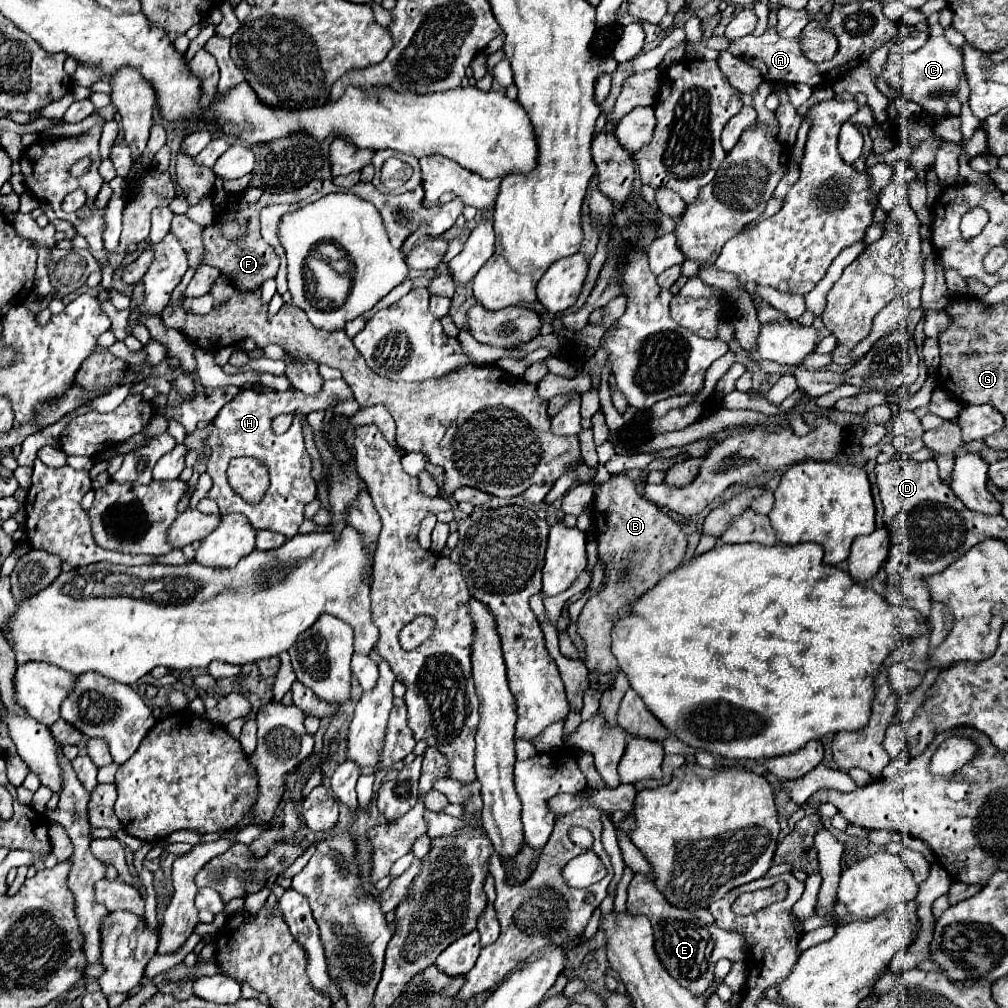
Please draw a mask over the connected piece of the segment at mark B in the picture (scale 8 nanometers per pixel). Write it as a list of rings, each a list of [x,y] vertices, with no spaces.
[[[613,475],[601,483],[593,503],[595,527],[599,531],[599,557],[605,561],[605,589],[591,597],[579,615],[579,635],[587,649],[587,669],[619,671],[617,659],[611,653],[611,627],[619,617],[625,617],[631,603],[647,593],[655,583],[677,569],[683,561],[687,537],[681,527],[663,513],[657,505],[639,495],[637,485],[627,475]]]

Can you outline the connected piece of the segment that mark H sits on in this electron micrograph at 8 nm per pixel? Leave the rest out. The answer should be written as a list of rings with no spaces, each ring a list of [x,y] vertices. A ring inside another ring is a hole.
[[[339,379],[339,381],[325,381],[323,391],[319,395],[305,395],[297,389],[287,389],[283,393],[281,391],[271,391],[271,393],[241,391],[231,403],[227,403],[211,423],[211,431],[207,437],[207,443],[213,451],[206,470],[213,479],[213,487],[207,497],[219,505],[219,513],[221,515],[241,513],[249,519],[249,523],[255,529],[271,529],[271,531],[283,533],[287,539],[297,535],[297,529],[305,519],[303,509],[307,503],[315,499],[315,491],[317,491],[317,485],[311,477],[311,459],[309,459],[309,453],[305,451],[305,443],[301,435],[301,417],[305,417],[315,409],[329,409],[335,397],[343,401],[351,395],[353,395],[351,387],[343,379]],[[293,411],[299,411],[301,417],[295,417],[293,425],[283,435],[273,433],[271,429],[273,417],[281,413],[293,413]],[[241,455],[261,459],[269,467],[271,485],[265,497],[257,505],[245,503],[239,495],[235,495],[235,491],[227,483],[227,475],[225,475],[227,463],[233,457],[241,457]]]

